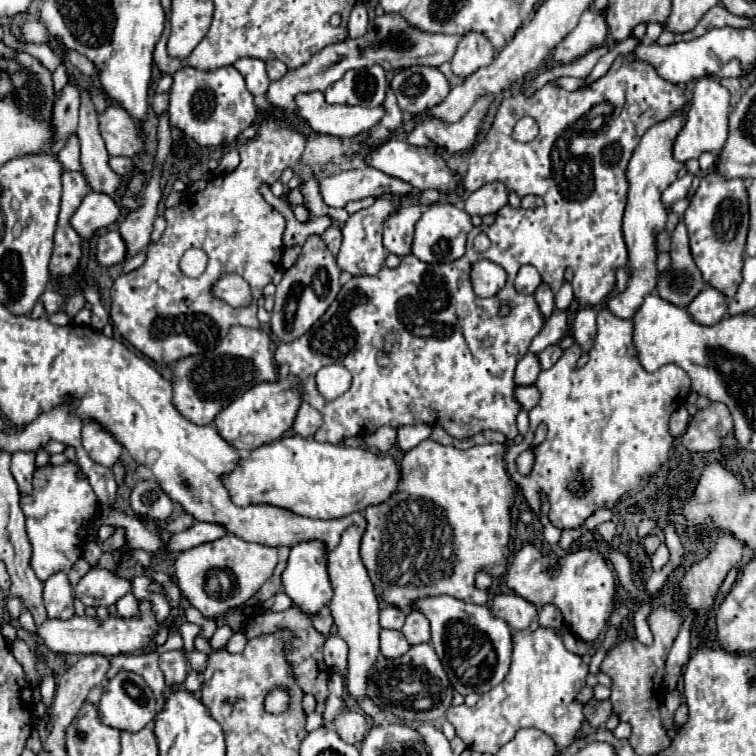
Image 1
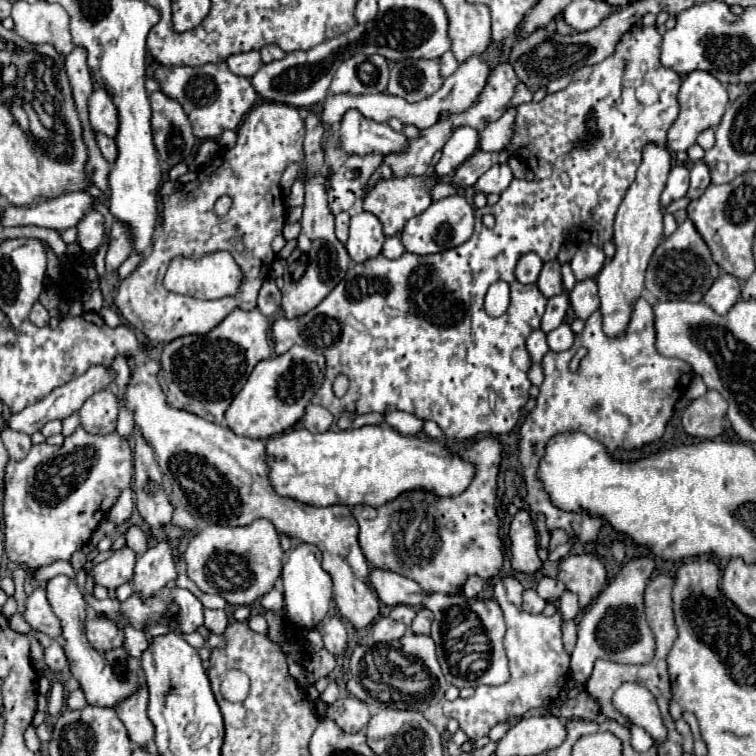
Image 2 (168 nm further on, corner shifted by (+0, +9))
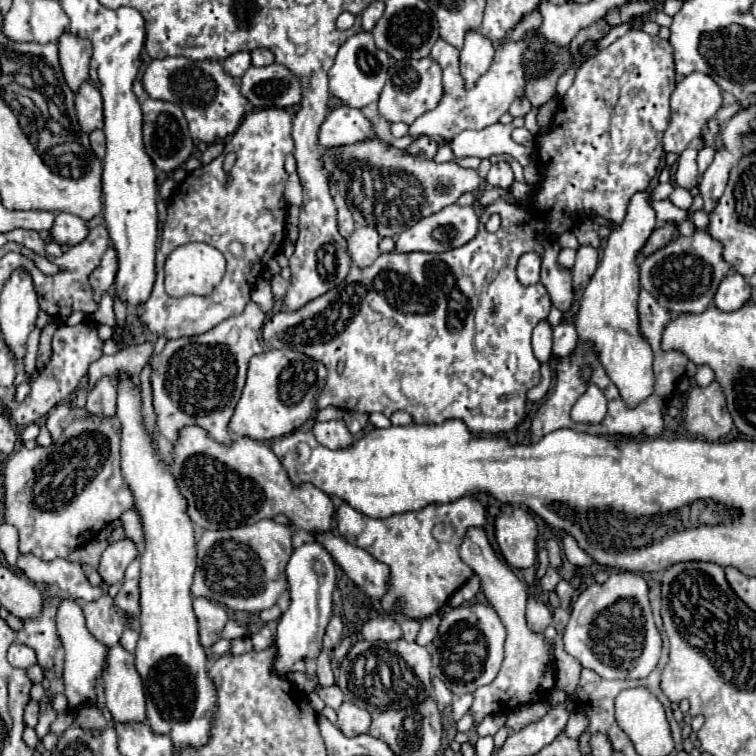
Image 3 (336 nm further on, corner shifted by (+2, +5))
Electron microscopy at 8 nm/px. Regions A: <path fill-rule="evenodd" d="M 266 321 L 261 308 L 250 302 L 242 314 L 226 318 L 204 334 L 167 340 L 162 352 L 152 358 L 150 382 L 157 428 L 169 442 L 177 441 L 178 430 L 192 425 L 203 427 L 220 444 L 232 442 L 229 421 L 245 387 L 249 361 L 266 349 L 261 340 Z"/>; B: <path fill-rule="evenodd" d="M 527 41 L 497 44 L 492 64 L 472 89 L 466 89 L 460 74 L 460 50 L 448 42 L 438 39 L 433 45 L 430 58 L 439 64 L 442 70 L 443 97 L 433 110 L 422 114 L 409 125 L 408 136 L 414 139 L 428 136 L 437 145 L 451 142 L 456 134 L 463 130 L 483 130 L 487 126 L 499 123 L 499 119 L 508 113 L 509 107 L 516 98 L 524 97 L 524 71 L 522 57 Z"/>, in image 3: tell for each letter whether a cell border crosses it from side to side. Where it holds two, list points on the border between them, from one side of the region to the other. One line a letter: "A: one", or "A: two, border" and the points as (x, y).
A: one
B: one

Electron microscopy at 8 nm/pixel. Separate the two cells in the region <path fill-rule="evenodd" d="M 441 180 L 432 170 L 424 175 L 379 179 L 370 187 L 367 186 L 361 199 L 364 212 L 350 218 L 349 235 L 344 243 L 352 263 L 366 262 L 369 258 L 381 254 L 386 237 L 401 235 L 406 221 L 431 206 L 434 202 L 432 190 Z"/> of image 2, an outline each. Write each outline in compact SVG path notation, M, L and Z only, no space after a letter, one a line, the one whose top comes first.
M434 170L424 175L379 179L370 187L367 186L364 189L364 197L361 199L363 211L369 212L381 221L383 234L386 237L401 235L406 221L427 210L434 202L432 190L441 180Z
M361 212L350 218L349 235L344 246L354 264L381 254L385 240L381 221L369 212Z

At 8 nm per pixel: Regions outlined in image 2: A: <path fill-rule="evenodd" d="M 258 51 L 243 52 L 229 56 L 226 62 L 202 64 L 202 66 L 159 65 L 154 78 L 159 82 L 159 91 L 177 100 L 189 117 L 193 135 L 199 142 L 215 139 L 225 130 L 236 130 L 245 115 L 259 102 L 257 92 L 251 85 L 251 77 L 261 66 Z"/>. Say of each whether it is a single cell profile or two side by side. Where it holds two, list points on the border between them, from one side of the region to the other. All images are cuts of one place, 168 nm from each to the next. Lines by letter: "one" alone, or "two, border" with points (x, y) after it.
A: two, border (226, 62), (226, 65), (234, 73), (249, 79)

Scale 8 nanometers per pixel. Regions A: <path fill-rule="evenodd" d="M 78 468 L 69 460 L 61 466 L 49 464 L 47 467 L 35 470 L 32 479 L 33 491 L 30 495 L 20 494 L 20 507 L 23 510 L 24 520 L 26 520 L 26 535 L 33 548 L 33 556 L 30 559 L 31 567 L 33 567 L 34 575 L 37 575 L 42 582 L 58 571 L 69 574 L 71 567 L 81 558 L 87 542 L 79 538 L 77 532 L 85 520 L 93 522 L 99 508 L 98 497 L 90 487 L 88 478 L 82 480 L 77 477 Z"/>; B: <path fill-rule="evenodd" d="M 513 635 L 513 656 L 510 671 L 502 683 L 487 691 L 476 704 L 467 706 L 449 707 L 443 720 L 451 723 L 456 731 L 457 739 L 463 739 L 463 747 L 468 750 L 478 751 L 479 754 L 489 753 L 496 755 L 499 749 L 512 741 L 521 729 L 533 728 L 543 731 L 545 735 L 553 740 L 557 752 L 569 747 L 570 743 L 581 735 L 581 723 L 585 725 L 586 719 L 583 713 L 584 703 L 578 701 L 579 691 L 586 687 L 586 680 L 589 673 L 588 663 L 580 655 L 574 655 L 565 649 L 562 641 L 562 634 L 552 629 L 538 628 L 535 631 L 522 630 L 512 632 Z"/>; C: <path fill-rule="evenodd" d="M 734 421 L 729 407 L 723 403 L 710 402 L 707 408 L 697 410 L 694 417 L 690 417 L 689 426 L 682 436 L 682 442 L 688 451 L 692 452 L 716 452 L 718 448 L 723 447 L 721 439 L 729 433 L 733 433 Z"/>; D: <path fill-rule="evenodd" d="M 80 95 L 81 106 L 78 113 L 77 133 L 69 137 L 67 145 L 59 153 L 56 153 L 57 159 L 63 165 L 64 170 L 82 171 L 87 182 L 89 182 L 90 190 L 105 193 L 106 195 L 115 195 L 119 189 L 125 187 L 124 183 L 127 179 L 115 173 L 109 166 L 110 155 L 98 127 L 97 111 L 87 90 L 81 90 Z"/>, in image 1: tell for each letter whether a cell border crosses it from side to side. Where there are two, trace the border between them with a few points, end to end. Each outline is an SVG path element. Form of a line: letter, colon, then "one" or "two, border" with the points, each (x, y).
A: one
B: one
C: one
D: two, border (75, 136), (78, 138), (79, 164), (82, 170)

